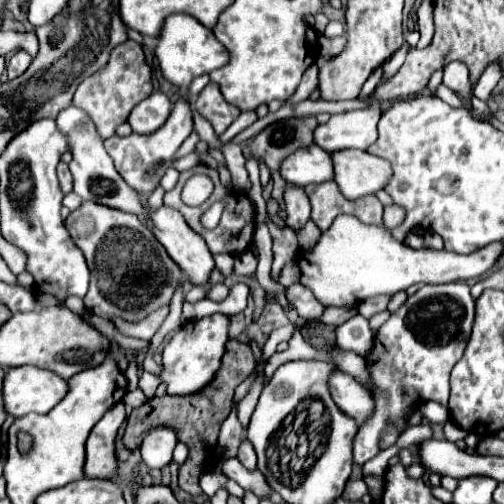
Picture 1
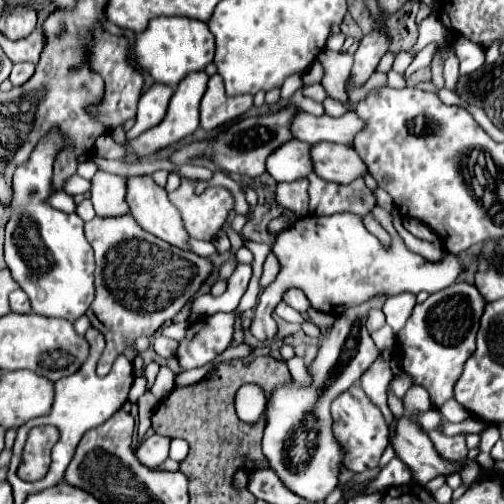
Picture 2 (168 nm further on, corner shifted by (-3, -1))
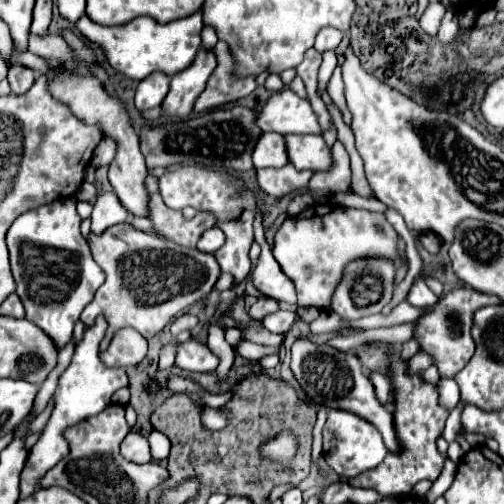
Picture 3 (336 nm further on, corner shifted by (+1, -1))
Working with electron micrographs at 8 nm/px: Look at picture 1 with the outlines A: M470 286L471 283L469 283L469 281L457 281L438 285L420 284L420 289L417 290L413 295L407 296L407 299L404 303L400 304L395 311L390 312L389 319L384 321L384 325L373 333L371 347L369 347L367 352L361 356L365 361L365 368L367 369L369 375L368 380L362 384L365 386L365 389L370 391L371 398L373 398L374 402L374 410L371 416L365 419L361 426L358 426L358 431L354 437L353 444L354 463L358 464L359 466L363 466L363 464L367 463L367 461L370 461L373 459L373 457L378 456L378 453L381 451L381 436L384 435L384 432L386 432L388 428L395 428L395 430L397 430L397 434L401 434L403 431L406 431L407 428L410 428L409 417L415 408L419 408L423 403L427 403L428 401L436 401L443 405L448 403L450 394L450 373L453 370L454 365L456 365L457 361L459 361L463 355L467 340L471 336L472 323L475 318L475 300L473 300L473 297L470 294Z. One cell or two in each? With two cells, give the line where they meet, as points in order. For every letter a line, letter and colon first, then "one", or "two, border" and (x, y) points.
A: one

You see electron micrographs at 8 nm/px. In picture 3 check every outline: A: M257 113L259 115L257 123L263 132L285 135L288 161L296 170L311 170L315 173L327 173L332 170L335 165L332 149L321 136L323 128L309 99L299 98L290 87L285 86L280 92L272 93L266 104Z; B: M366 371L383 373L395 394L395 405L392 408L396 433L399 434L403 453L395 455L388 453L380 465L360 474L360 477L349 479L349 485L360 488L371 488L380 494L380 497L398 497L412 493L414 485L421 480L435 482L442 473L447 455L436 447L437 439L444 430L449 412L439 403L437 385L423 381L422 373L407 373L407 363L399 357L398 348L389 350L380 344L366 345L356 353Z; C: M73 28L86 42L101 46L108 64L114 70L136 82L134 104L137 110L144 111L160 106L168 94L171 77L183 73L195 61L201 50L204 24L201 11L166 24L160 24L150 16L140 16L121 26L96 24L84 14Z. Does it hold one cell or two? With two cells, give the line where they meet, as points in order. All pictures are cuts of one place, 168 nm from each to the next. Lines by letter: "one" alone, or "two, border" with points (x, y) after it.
A: two, border (285, 135), (287, 133), (313, 133), (320, 136)
B: one
C: two, border (170, 77), (160, 72), (153, 72), (136, 82)

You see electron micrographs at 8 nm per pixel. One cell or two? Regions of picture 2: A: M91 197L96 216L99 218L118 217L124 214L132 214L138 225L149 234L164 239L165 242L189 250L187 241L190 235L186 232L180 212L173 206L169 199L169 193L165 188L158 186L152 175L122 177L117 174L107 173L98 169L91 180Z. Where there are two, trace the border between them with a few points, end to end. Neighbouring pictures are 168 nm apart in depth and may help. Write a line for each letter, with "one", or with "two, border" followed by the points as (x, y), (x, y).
A: two, border (126, 177), (124, 198), (129, 212)

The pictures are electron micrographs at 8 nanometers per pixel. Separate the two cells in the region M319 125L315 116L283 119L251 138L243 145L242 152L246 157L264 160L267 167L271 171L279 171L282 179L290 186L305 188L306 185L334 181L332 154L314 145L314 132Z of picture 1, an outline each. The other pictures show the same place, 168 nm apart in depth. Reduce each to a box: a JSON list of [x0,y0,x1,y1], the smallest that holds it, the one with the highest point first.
[[242,116,319,172],[280,145,335,185]]

